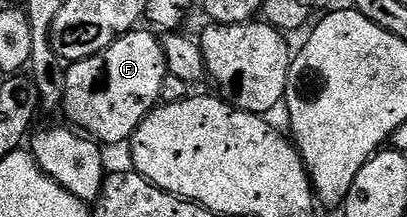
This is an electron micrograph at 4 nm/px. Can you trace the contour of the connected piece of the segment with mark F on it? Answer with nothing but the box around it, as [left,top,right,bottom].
[61,30,168,144]

